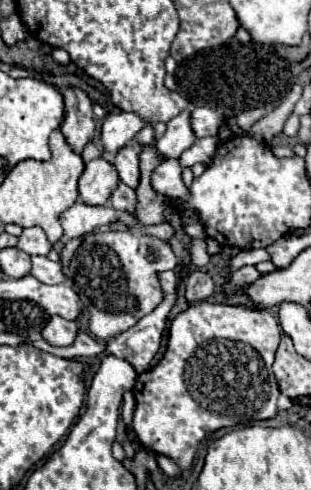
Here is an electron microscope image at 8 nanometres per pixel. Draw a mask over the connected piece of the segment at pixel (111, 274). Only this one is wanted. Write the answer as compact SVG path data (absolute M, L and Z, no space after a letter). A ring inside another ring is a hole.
M106 230L84 238L68 268L68 280L88 312L90 332L96 338L106 340L132 328L162 302L164 294L158 282L158 272L176 266L178 258L168 242L154 236L136 236L128 230Z

